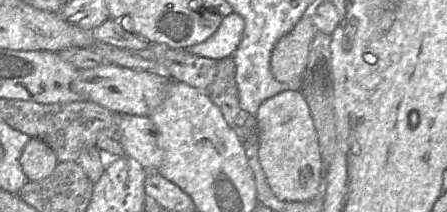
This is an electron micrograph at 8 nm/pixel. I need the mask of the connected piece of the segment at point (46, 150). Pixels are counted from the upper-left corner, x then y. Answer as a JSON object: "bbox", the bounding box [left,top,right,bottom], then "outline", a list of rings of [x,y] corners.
{"bbox":[20,138,58,181],"outline":[[[33,138],[25,145],[20,164],[29,181],[48,177],[58,164],[54,151],[42,140]]]}

